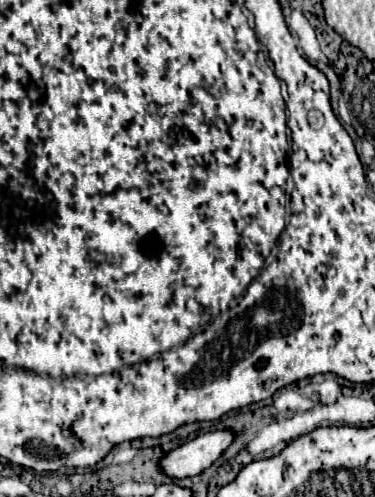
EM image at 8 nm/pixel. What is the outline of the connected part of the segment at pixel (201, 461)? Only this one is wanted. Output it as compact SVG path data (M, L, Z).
M215 430L189 440L187 444L171 450L163 460L161 468L171 478L185 478L201 474L209 468L233 442L233 430Z

